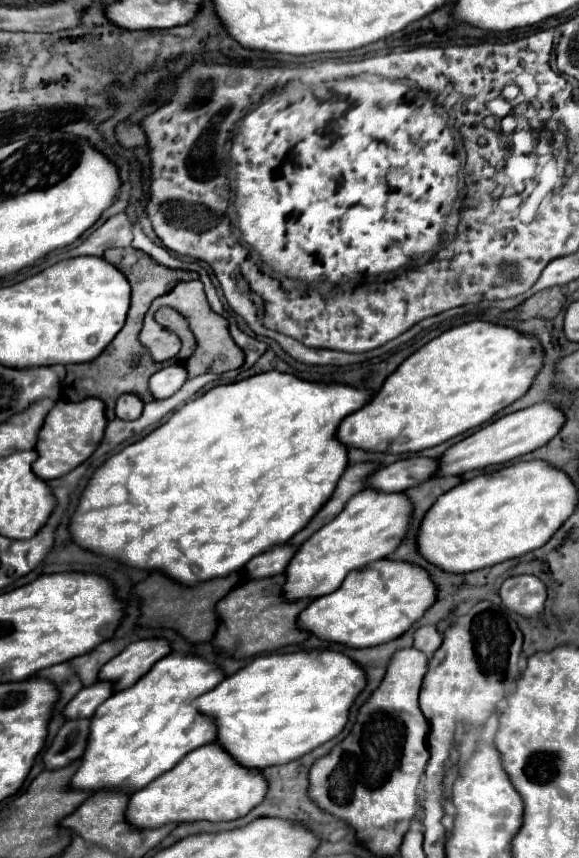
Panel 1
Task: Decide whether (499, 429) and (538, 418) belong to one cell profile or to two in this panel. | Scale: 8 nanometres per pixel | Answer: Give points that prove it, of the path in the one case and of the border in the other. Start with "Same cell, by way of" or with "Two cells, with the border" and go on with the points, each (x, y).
Same cell, by way of (536, 416)

